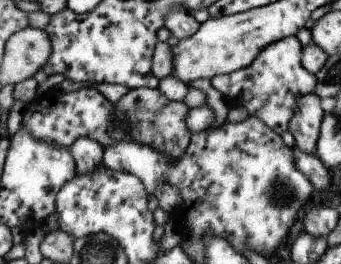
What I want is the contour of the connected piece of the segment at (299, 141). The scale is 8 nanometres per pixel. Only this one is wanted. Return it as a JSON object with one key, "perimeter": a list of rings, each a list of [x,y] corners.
{"perimeter":[[[314,93],[293,97],[292,117],[288,130],[294,138],[293,147],[305,154],[316,154],[316,140],[320,131],[323,110],[319,107],[319,98]]]}

